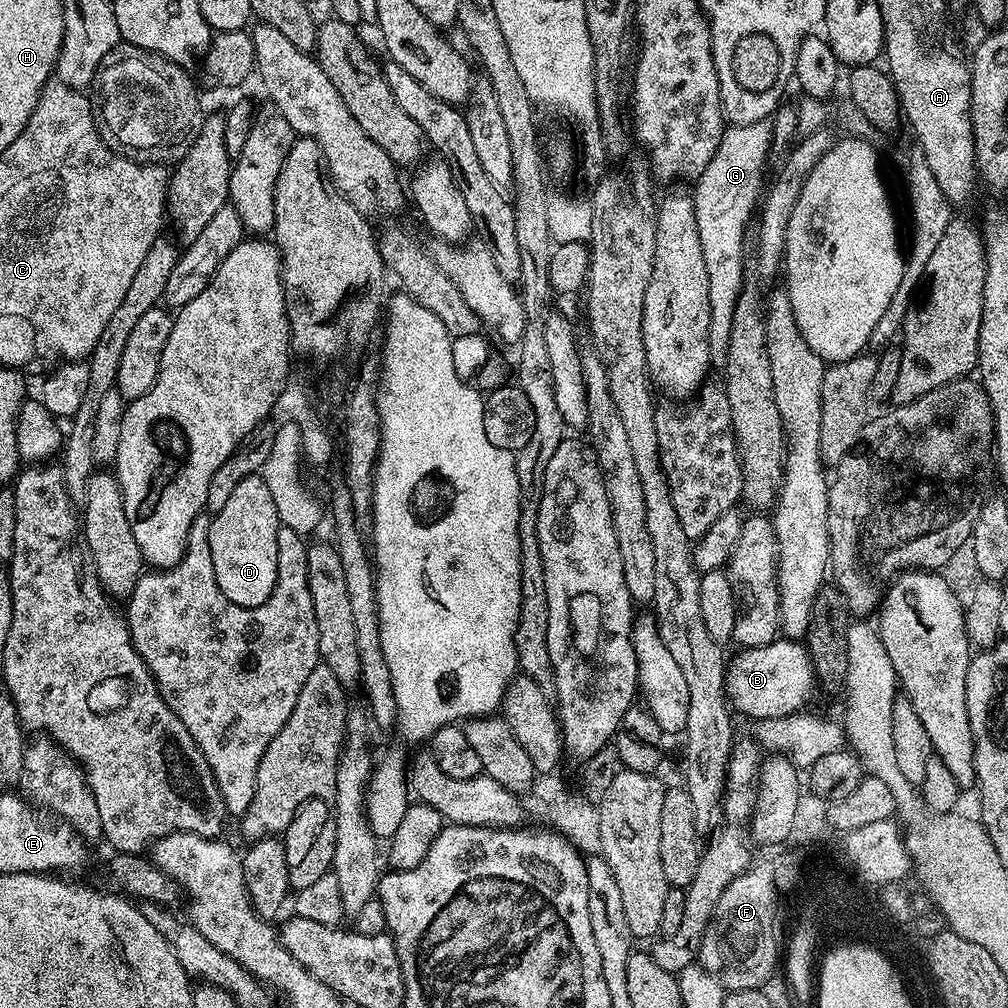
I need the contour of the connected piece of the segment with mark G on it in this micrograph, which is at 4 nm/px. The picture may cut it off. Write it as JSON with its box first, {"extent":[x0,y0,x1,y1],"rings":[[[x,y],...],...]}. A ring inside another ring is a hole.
{"extent":[692,121,774,360],"rings":[[[760,121],[747,125],[731,125],[724,131],[719,140],[718,150],[714,158],[706,166],[703,174],[698,176],[692,192],[695,206],[695,222],[698,226],[699,241],[702,244],[703,261],[706,264],[707,286],[710,288],[710,338],[708,349],[711,357],[716,360],[723,359],[728,349],[731,319],[734,318],[734,306],[737,305],[738,294],[745,283],[744,277],[744,238],[746,228],[755,210],[759,205],[764,183],[764,168],[770,152],[770,146],[774,144],[772,127],[769,121]]]}

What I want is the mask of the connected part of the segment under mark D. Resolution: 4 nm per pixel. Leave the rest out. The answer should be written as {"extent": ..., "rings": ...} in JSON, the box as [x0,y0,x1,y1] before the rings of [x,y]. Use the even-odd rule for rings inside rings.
{"extent":[208,474,281,608],"rings":[[[260,474],[242,478],[226,506],[222,506],[222,510],[212,516],[212,525],[208,531],[210,562],[214,562],[214,578],[218,582],[218,590],[222,590],[222,594],[230,598],[230,602],[253,608],[262,606],[262,602],[270,598],[278,582],[278,530],[281,526],[278,509],[274,507],[274,498],[266,487],[263,475]]]}

